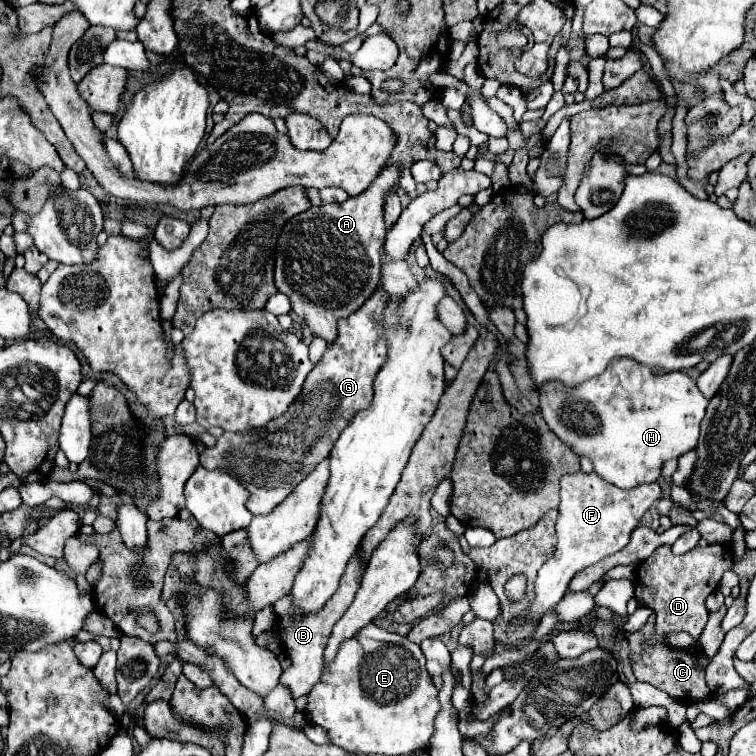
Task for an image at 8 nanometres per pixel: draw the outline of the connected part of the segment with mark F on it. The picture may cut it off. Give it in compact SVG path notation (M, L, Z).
M575 473L561 479L561 503L557 517L557 547L555 553L539 569L535 579L535 597L527 605L525 615L515 615L509 621L509 631L519 631L529 623L539 623L543 615L553 611L553 607L563 599L567 583L585 567L595 565L607 555L621 551L629 543L631 531L639 525L643 513L663 497L657 483L643 483L633 489L619 489L595 473Z

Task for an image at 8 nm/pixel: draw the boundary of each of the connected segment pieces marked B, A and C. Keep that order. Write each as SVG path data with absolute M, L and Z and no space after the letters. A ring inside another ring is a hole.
M355 553L349 559L347 569L345 569L345 573L339 579L339 587L333 593L333 597L319 611L315 611L313 615L311 613L297 615L291 595L285 595L283 599L273 603L273 609L275 609L275 613L279 617L279 621L283 623L283 625L279 625L281 627L279 629L281 631L281 643L285 647L285 653L291 659L291 667L281 675L281 683L291 689L295 699L301 697L301 695L307 695L307 691L311 691L311 687L317 683L317 679L321 675L321 665L323 665L323 651L325 651L325 645L329 641L331 629L343 617L347 607L351 605L351 601L353 601L353 597L355 597L355 593L357 593L357 589L361 585L361 579L365 575L365 567L367 567L365 559L359 553ZM289 613L291 613L291 617L289 617Z
M395 163L375 179L375 183L347 203L333 203L311 207L311 211L303 211L303 215L295 215L279 235L277 253L275 253L275 285L281 293L289 295L293 311L309 325L313 335L333 343L337 339L337 323L339 319L355 313L375 291L381 279L381 247L387 235L383 213L385 213L385 197L389 193L397 193L401 163Z
M655 613L649 615L649 619L636 635L627 635L629 647L631 647L631 659L633 659L633 673L637 681L651 683L657 689L667 691L671 697L681 699L683 703L691 705L697 703L699 699L707 699L711 695L711 689L705 679L705 667L709 665L711 657L707 657L701 649L695 651L679 651L679 649L669 649L665 643L659 643L660 637L653 635L653 623L655 623ZM651 643L651 649L643 651L641 645Z

